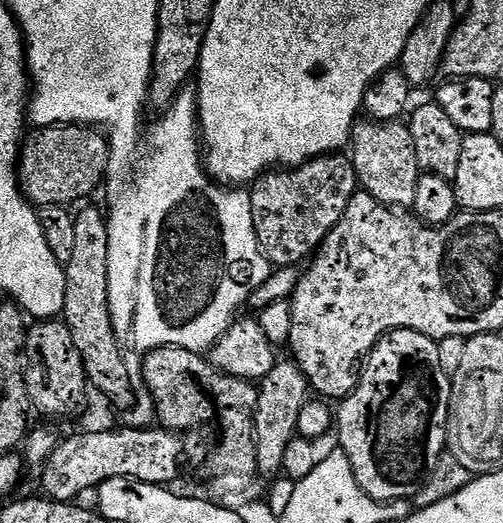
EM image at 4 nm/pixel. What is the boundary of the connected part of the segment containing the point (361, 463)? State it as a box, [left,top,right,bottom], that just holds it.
[334,330,452,500]

